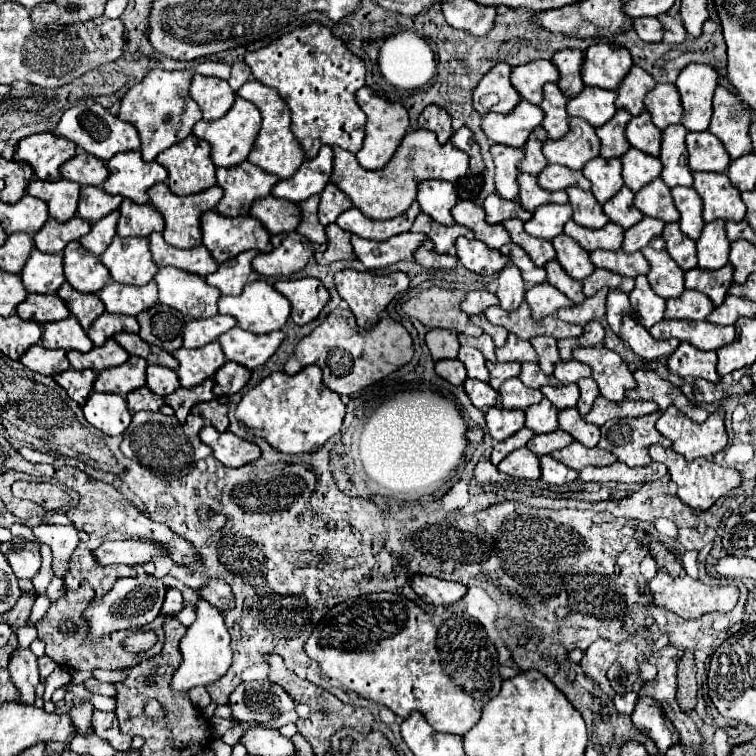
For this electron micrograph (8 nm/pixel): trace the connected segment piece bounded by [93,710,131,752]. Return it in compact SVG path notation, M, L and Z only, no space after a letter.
M95 710L95 712L93 712L93 728L95 728L95 734L97 734L99 738L107 740L115 750L125 752L125 750L131 748L131 738L129 738L127 734L121 734L121 732L119 732L115 712Z

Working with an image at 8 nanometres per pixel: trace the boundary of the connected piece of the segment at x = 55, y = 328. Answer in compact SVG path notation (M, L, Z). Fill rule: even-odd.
M73 316L59 322L49 322L43 330L41 344L45 348L63 348L63 350L79 350L79 352L89 352L93 348L87 332Z

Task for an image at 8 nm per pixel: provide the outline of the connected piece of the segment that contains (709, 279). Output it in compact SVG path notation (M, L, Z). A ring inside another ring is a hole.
M727 264L721 270L693 268L693 270L685 272L685 288L707 294L711 298L713 306L723 304L731 284L733 284L733 266L731 264Z

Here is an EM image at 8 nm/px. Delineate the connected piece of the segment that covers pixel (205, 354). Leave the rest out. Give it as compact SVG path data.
M219 342L205 344L203 348L195 348L189 352L183 352L187 348L179 348L173 352L173 356L179 360L179 380L183 388L197 386L211 378L219 366L225 364L225 354L219 346Z

